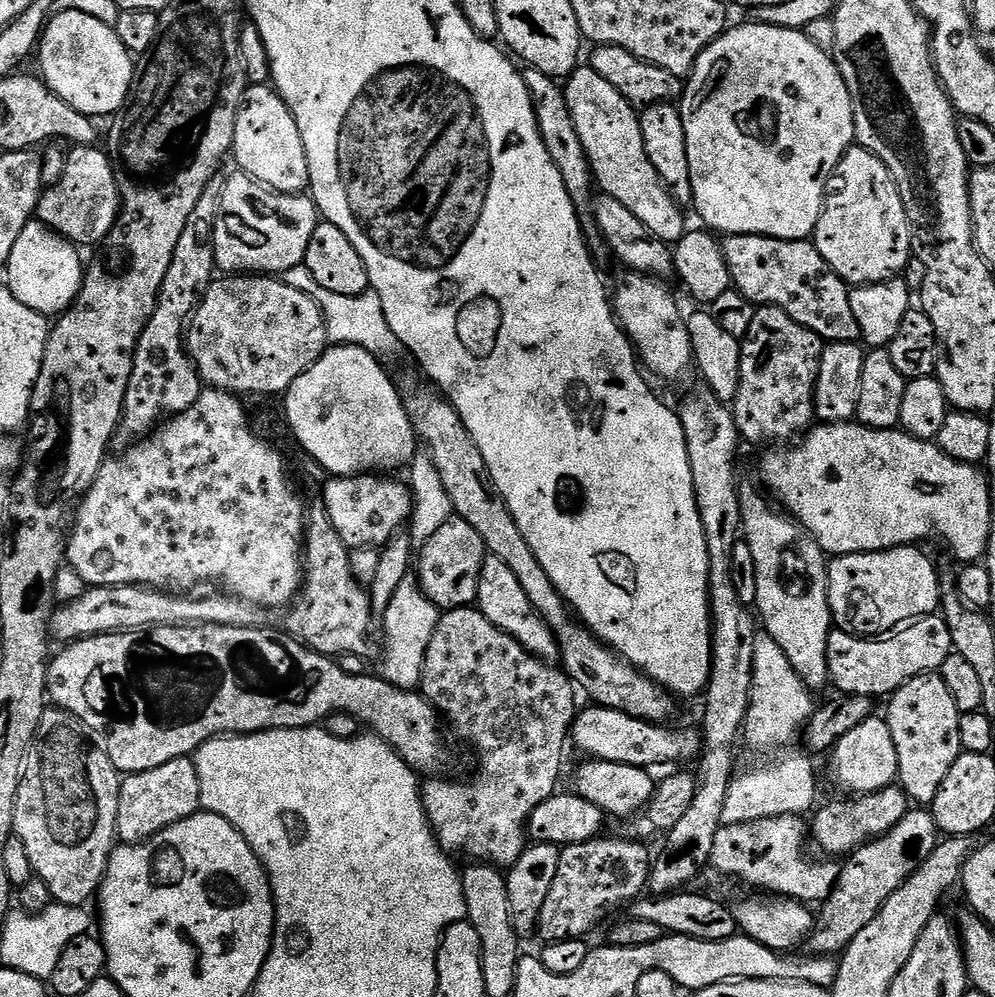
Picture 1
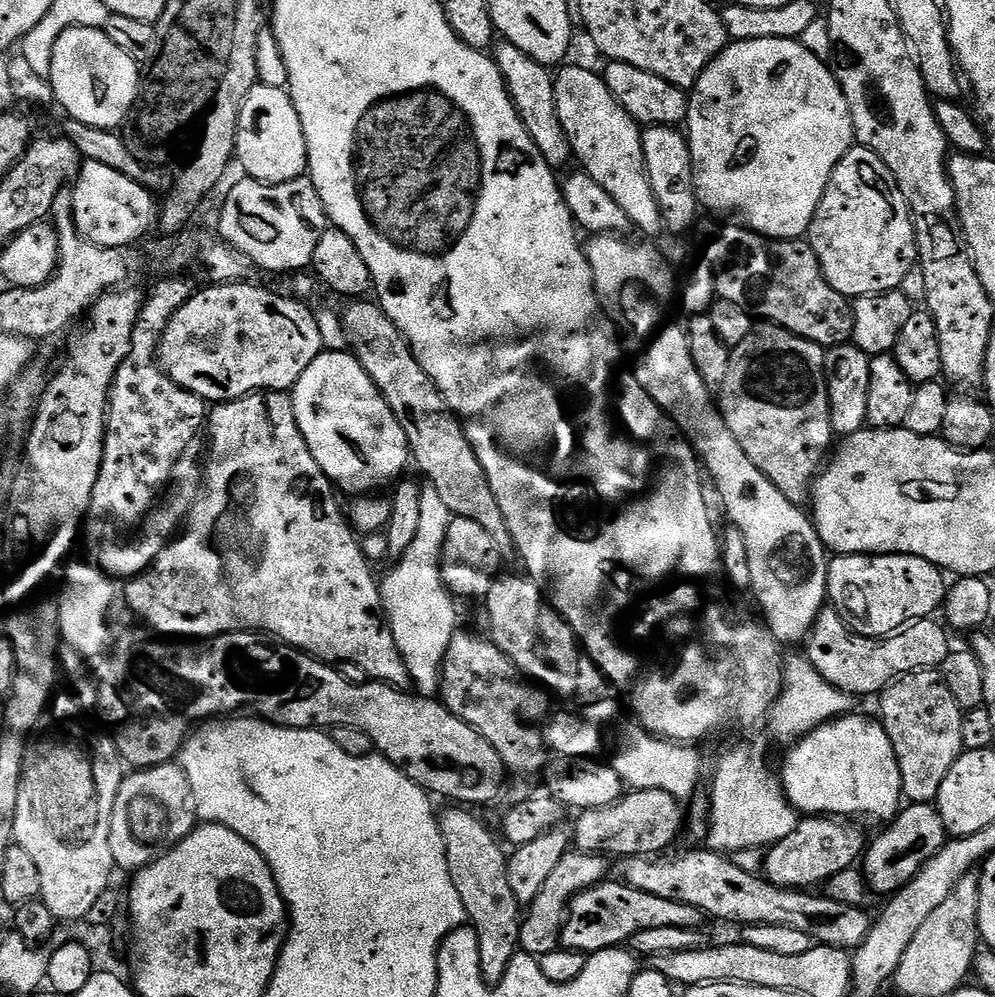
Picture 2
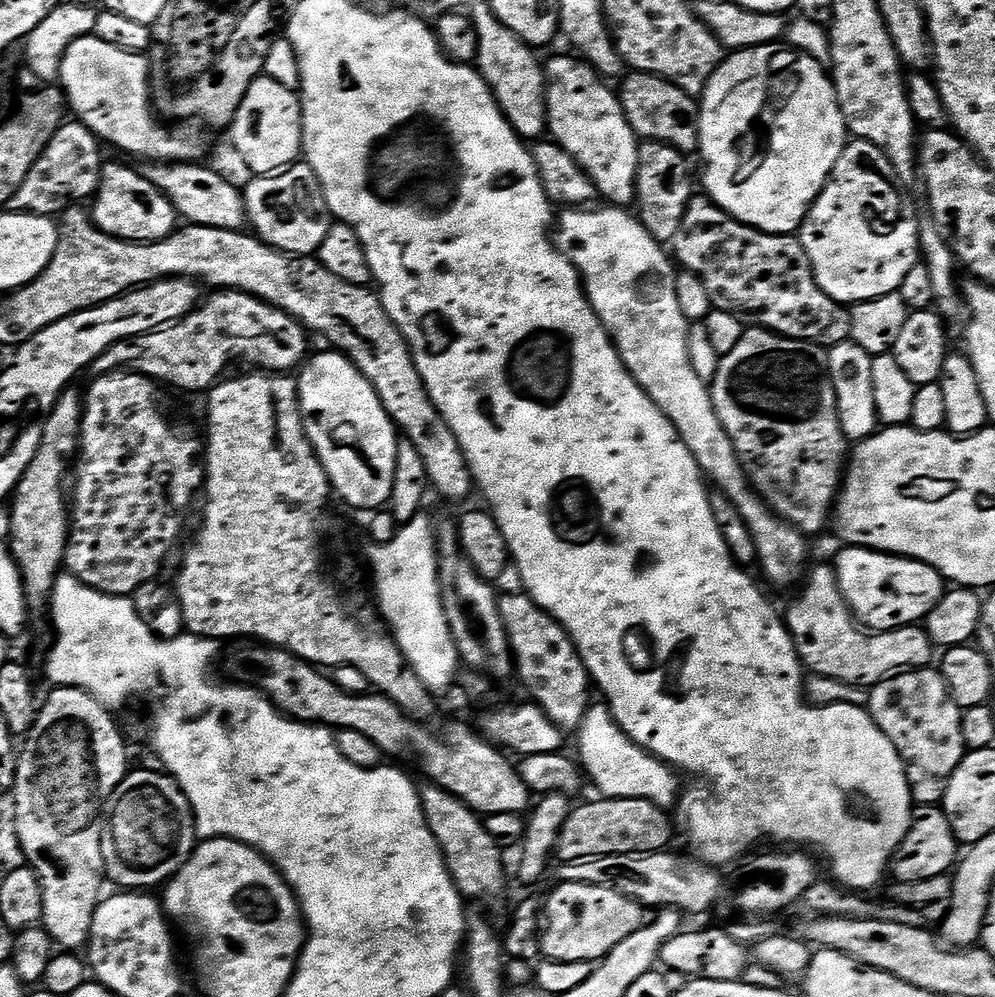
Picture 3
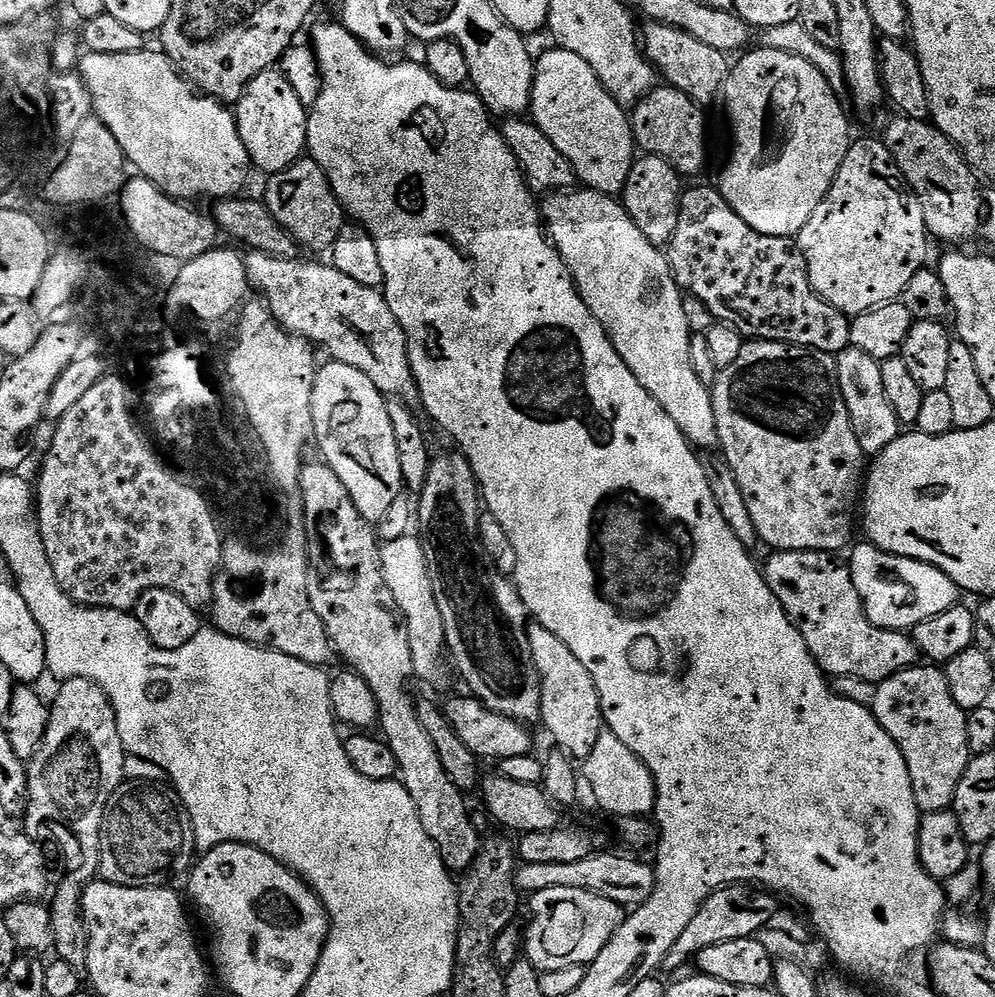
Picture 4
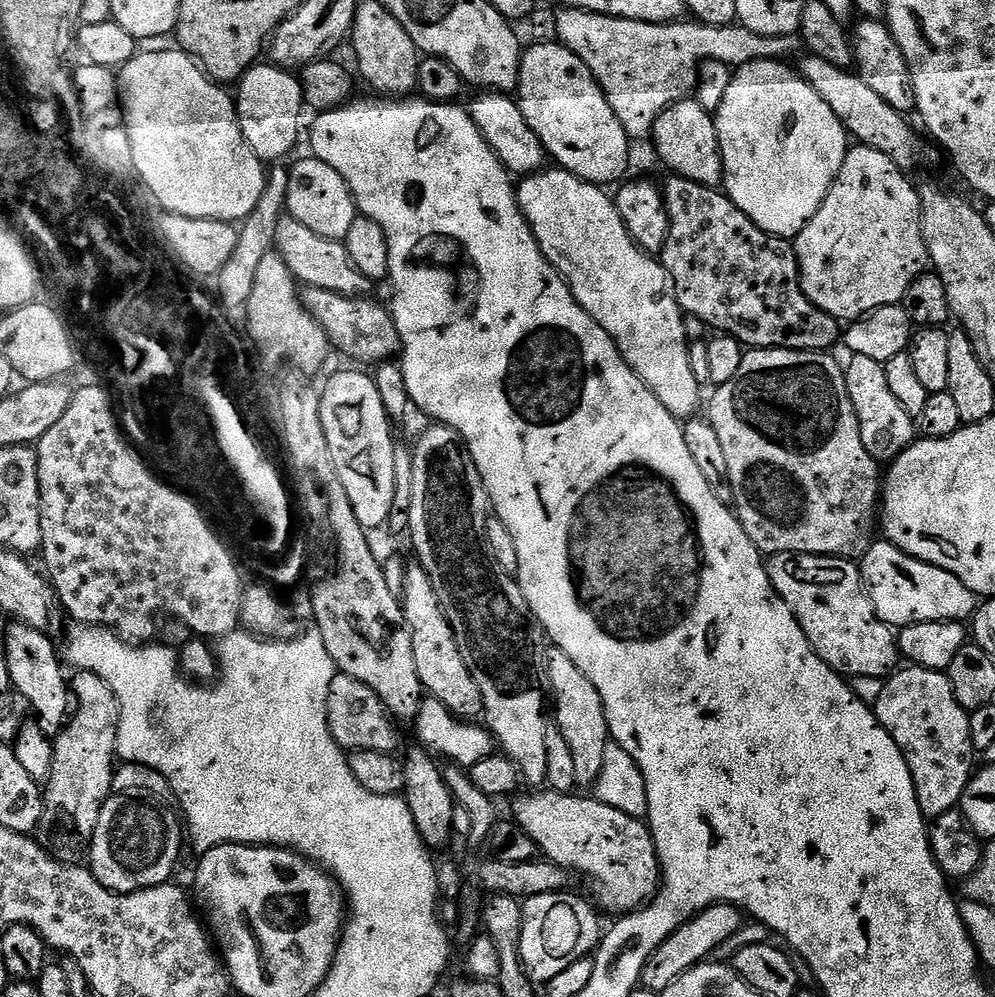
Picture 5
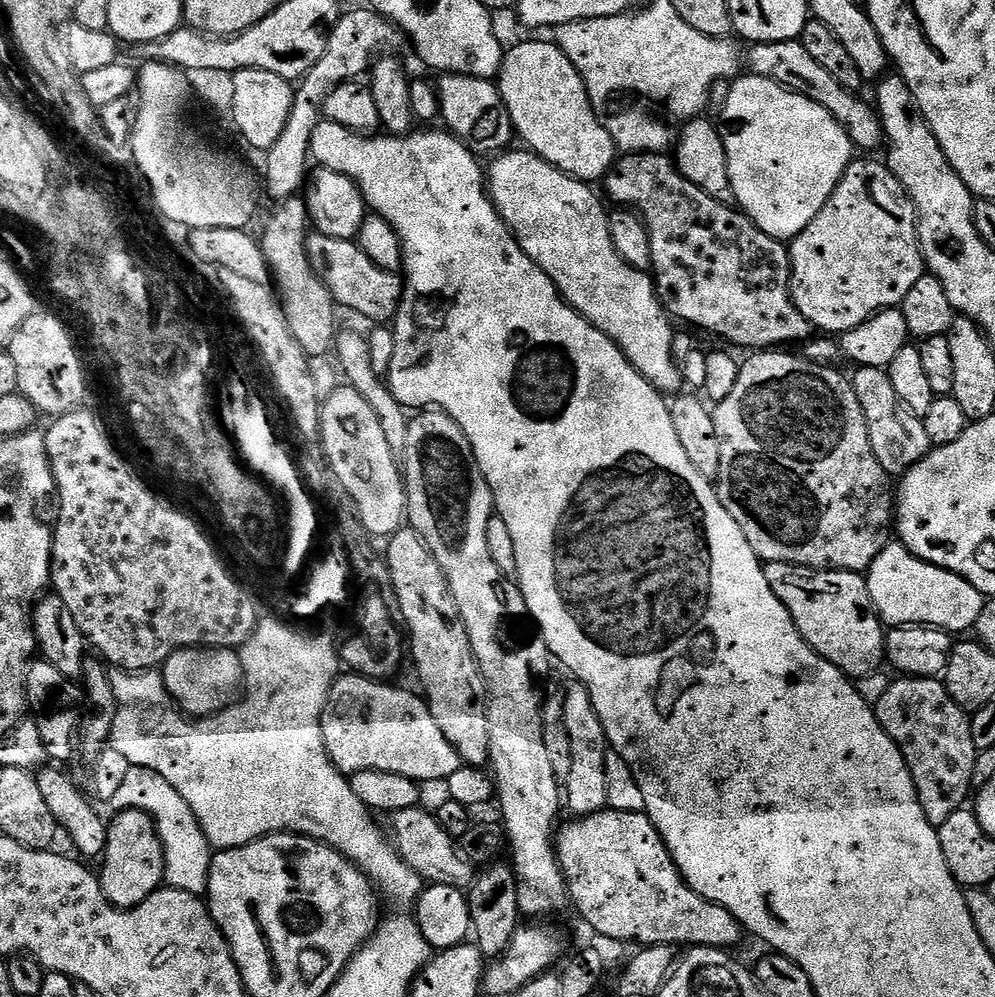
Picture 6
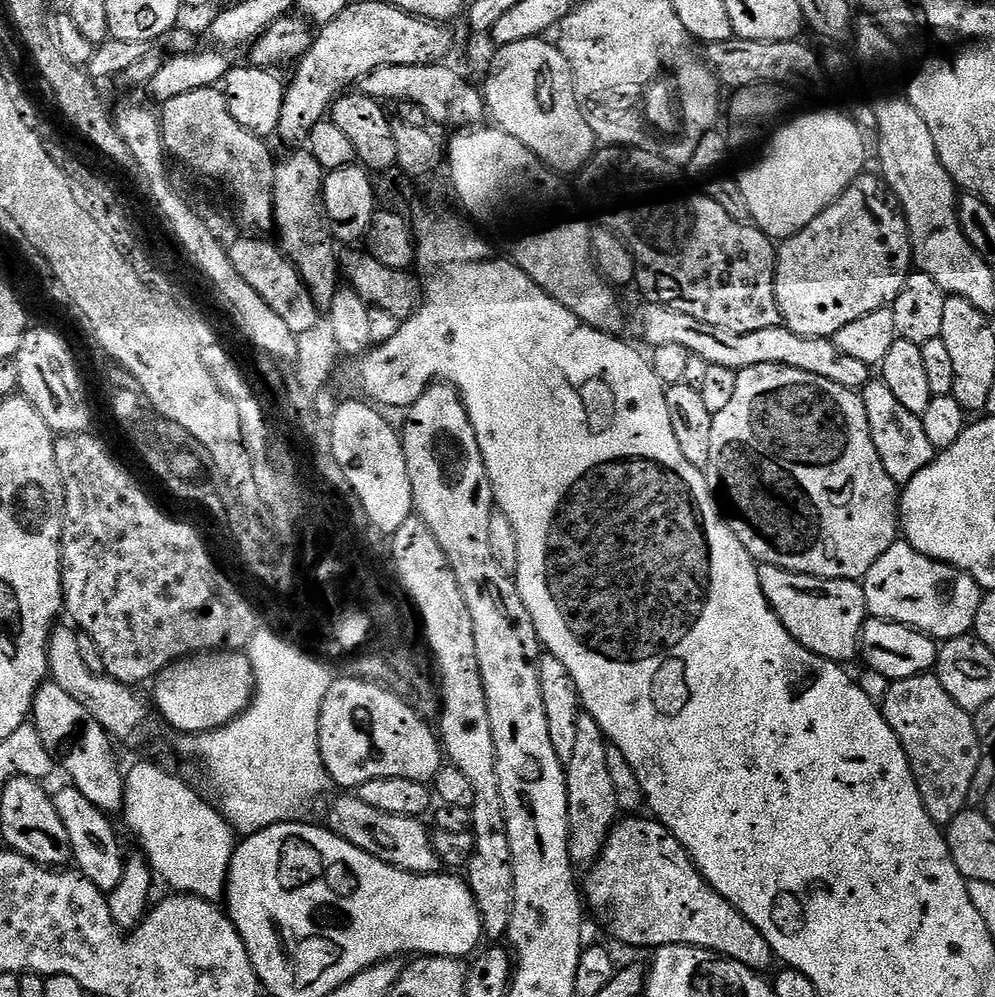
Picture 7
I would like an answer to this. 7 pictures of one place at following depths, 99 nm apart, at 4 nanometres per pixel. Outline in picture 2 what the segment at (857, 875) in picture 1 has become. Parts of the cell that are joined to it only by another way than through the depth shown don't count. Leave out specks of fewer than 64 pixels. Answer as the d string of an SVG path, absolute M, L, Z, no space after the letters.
M909 803L901 807L896 819L885 828L888 829L873 844L871 841L867 845L862 857L862 871L869 889L875 895L877 892L883 898L888 898L902 891L916 877L918 870L922 870L922 866L926 866L926 862L930 862L930 858L942 850L946 833L935 803Z

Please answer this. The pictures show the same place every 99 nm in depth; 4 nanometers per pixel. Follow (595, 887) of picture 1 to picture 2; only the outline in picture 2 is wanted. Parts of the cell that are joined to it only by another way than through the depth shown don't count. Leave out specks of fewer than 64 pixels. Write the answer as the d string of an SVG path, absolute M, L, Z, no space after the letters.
M569 850L558 862L558 867L546 878L546 886L534 898L532 904L527 905L520 922L520 948L537 958L550 954L560 944L560 929L564 927L564 917L568 914L568 904L580 892L593 888L596 884L605 883L610 872L610 864L603 855L592 855L577 850Z

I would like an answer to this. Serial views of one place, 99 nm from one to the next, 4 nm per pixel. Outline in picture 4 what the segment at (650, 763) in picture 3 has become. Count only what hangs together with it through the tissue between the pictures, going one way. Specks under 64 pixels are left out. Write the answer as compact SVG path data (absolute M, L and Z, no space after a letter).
M605 730L600 735L594 750L583 761L582 776L586 781L587 791L588 788L592 791L597 806L616 816L615 818L647 817L656 807L656 784L650 770L613 732Z

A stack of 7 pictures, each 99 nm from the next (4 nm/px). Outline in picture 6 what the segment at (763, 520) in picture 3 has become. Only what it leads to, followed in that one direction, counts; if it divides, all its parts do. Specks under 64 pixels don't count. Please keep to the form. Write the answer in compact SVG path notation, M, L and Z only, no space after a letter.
M505 150L486 168L486 187L505 224L512 230L522 250L554 282L565 302L581 312L602 334L606 334L624 352L643 376L662 394L676 394L682 388L682 368L671 352L674 324L656 295L653 277L647 271L627 264L610 238L609 213L604 212L605 201L591 192L583 180L568 176L561 168L547 164L531 150L512 152Z

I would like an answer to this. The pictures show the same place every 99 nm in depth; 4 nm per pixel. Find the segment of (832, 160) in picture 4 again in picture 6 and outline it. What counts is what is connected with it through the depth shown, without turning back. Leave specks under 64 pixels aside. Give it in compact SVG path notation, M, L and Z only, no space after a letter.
M744 74L733 79L730 98L726 98L722 116L724 124L719 125L720 137L726 146L732 195L739 211L750 217L763 232L770 234L775 240L791 241L802 230L806 230L818 210L826 206L830 194L852 163L852 139L825 108L818 106L818 102L791 92L789 88L783 88L778 82L765 76Z

